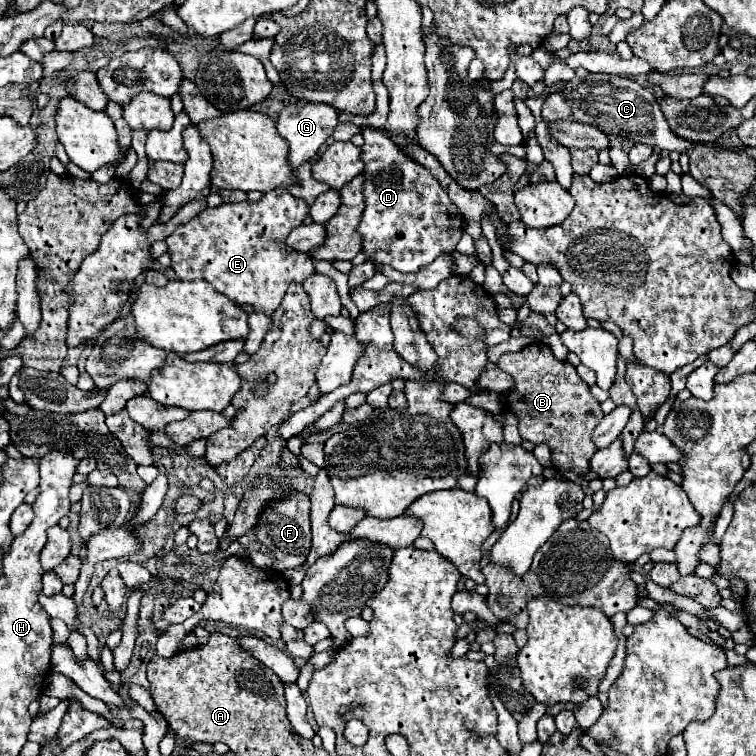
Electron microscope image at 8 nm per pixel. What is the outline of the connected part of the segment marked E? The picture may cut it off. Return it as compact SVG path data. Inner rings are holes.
M286 187L264 193L258 201L242 201L236 205L224 203L214 209L208 207L190 223L176 227L166 239L172 269L180 281L204 279L228 299L272 315L288 283L302 283L316 273L310 255L298 253L286 245L288 233L302 225L306 215L308 205L292 197Z

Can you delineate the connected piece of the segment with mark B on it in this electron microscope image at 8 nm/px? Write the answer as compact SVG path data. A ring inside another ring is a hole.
M530 343L518 353L506 353L500 357L498 367L514 377L514 389L506 395L504 409L518 415L522 439L534 445L548 443L554 467L580 475L588 473L590 459L598 451L592 443L592 431L604 413L576 369L568 361L558 361L546 343Z

